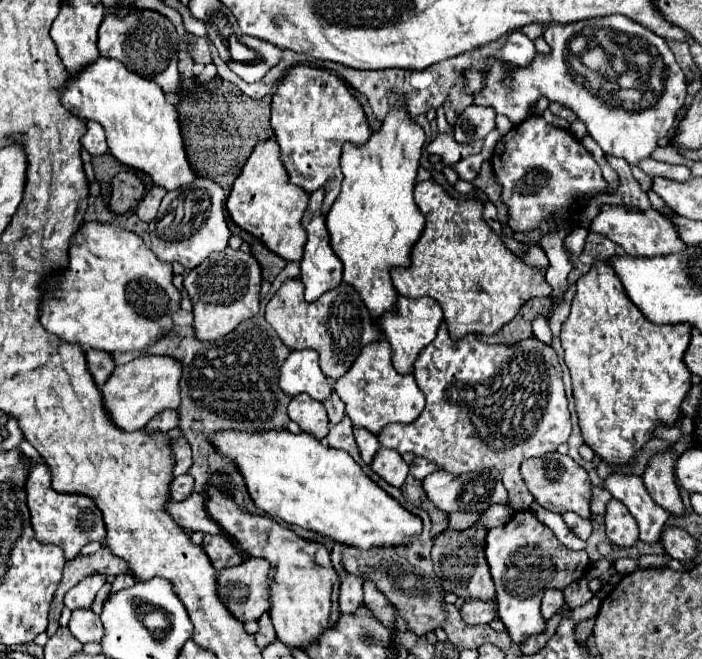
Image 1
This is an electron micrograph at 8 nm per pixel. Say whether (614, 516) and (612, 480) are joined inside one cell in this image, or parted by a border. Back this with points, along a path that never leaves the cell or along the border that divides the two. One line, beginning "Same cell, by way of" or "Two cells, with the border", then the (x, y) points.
Two cells, with the border (612, 498), (621, 501), (627, 507), (628, 512), (631, 512), (631, 515), (635, 518), (636, 524), (638, 524), (640, 529), (639, 541)

